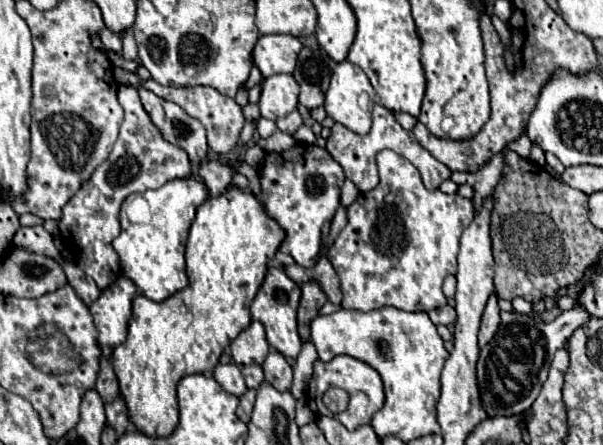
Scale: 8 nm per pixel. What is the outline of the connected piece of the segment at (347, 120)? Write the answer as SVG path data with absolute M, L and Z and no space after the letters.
M349 61L337 63L331 75L331 85L325 93L325 111L331 119L335 119L337 123L345 125L347 129L351 129L357 135L365 135L371 129L371 111L373 111L373 97L375 97L375 89L369 81L369 77L365 75L365 71Z

